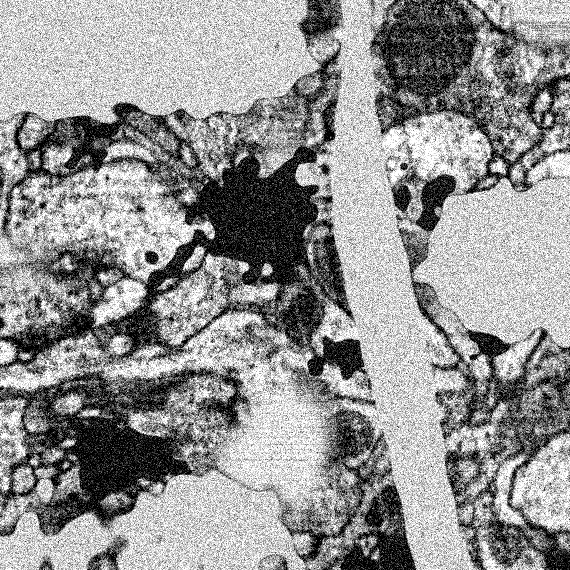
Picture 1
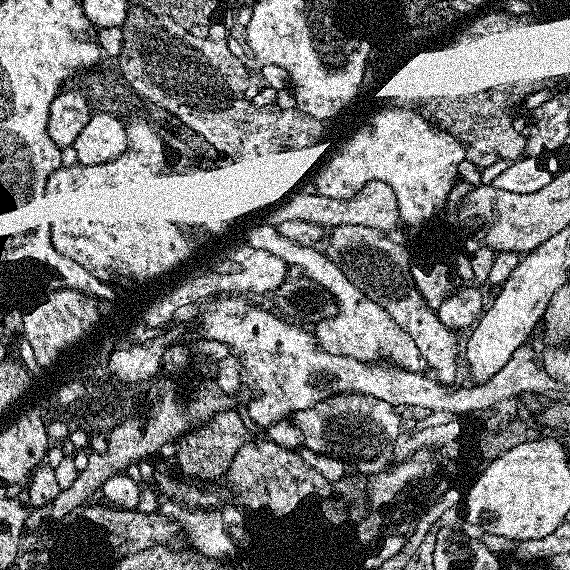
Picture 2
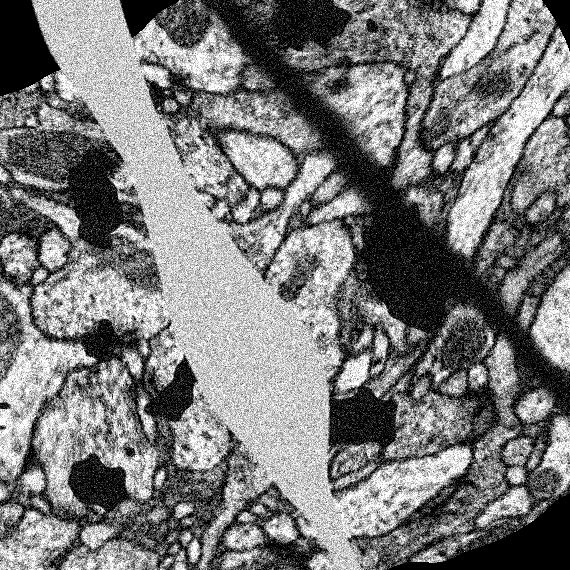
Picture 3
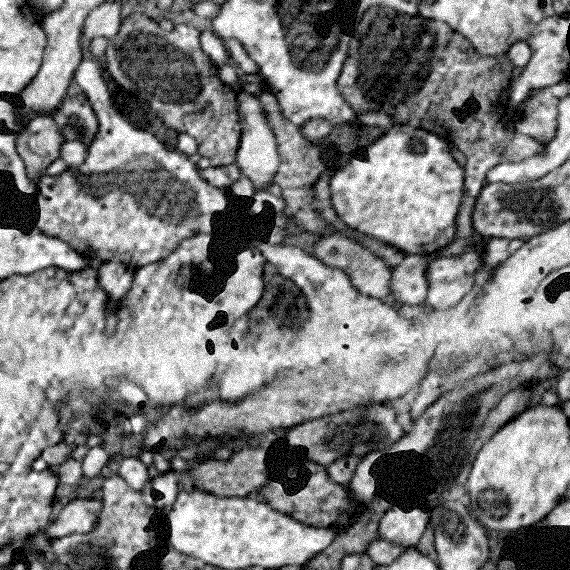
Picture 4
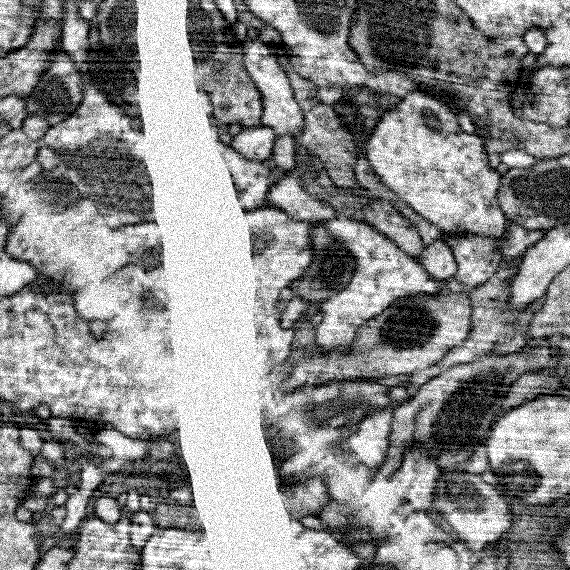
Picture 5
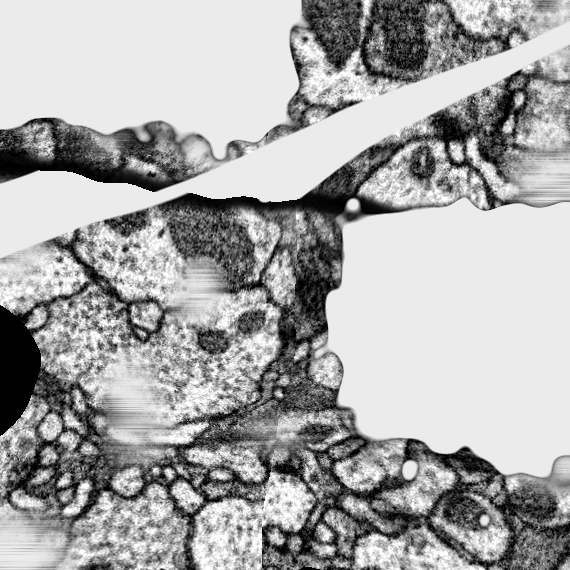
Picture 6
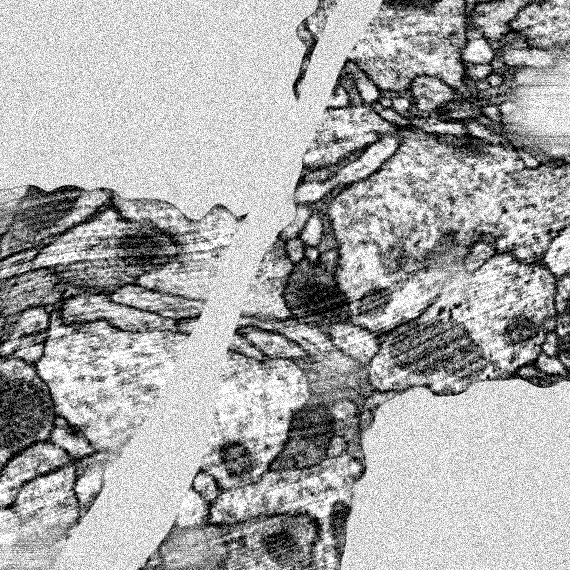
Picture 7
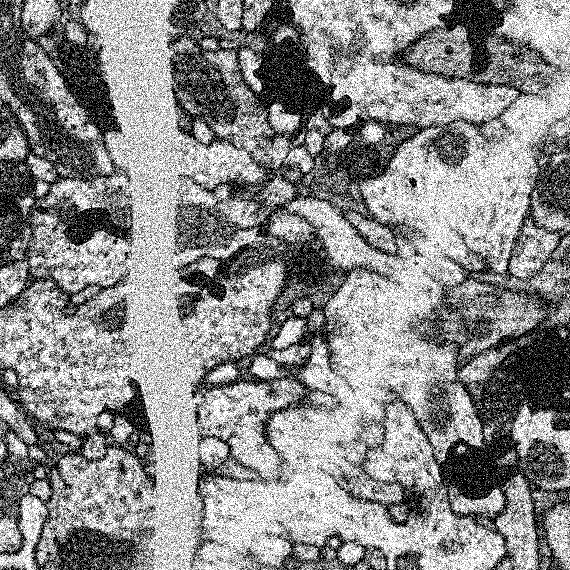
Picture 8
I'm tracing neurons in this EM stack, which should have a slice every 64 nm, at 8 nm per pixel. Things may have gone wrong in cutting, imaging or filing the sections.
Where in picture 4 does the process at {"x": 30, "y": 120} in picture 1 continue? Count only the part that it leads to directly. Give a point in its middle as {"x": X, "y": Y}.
{"x": 39, "y": 147}

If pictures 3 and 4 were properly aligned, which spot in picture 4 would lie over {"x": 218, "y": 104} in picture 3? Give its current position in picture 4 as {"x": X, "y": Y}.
{"x": 275, "y": 114}

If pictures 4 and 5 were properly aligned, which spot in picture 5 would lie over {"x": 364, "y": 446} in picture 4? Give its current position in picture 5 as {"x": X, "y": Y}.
{"x": 362, "y": 416}

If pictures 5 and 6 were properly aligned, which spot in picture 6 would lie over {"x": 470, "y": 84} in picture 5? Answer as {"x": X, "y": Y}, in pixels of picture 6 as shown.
{"x": 470, "y": 113}

